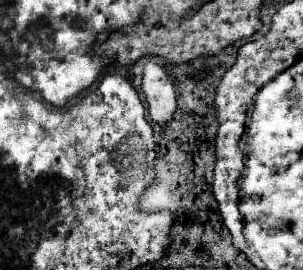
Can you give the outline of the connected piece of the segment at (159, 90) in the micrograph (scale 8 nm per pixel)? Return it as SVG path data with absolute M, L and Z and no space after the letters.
M149 61L143 71L143 93L149 103L149 117L165 127L175 115L177 95L165 69L153 61Z

